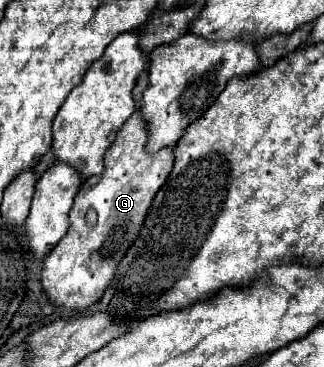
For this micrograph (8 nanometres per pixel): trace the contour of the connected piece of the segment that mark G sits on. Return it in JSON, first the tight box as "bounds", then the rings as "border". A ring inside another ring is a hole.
{"bounds":[42,110,174,310],"border":[[[136,110],[120,128],[114,144],[106,150],[104,172],[82,182],[70,210],[70,230],[44,260],[42,288],[50,304],[66,306],[70,310],[86,310],[102,298],[106,286],[114,280],[118,260],[122,260],[126,248],[130,248],[138,236],[142,220],[150,208],[150,200],[162,182],[166,182],[174,164],[172,148],[150,154],[146,152],[146,138],[146,124],[142,114]],[[88,208],[98,212],[98,224],[94,228],[88,228],[84,220]]]}

